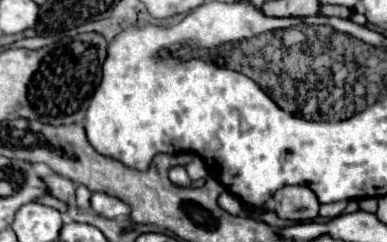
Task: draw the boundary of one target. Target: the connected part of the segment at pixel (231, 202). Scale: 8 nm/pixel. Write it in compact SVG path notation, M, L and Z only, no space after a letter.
M228 191L220 193L218 205L220 205L226 213L230 213L230 215L238 215L238 199L236 199L236 195L232 195L232 193L228 193Z

